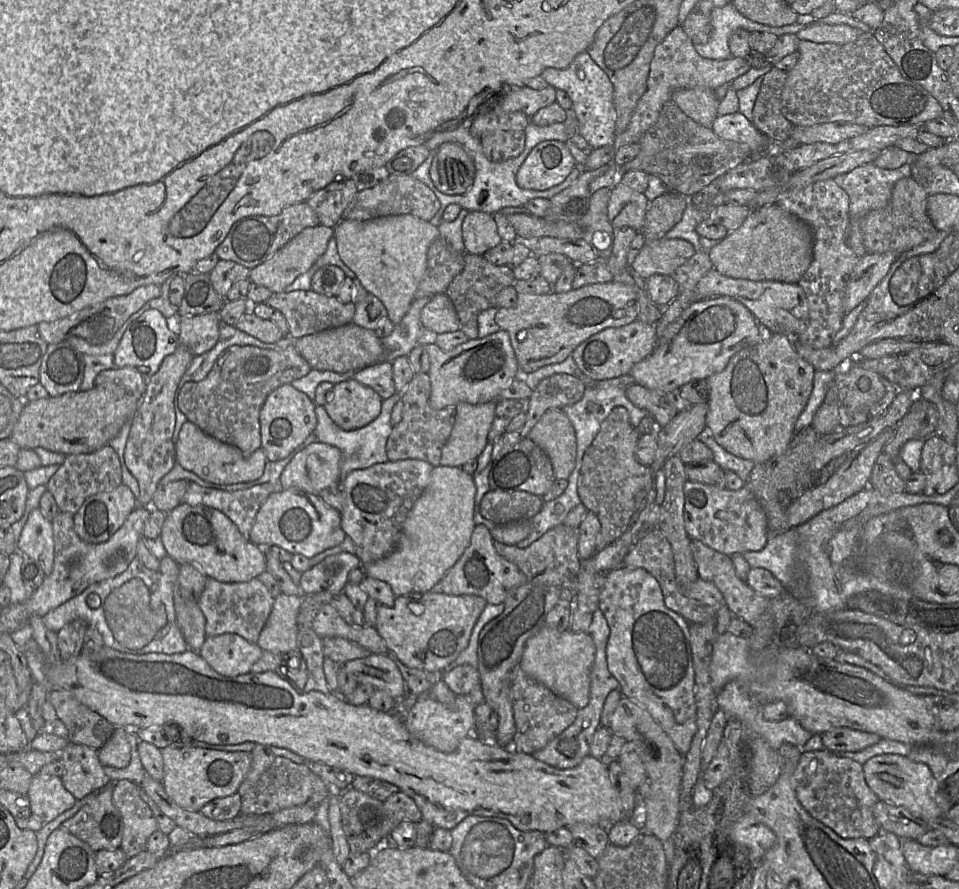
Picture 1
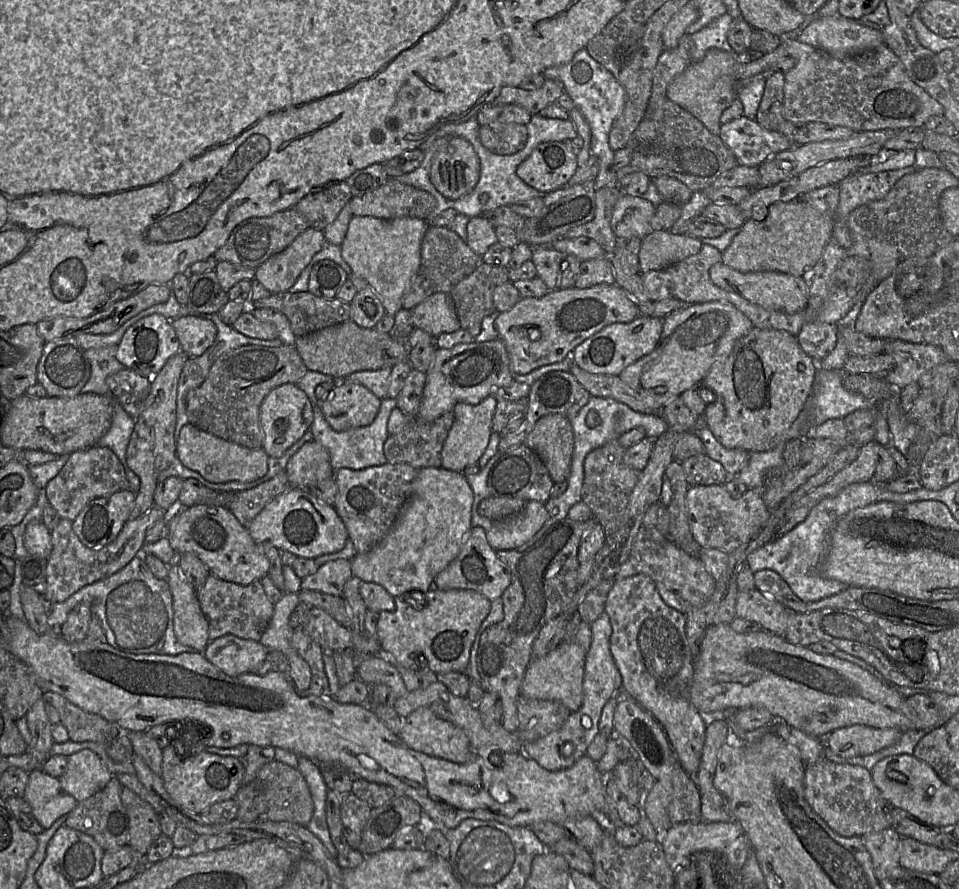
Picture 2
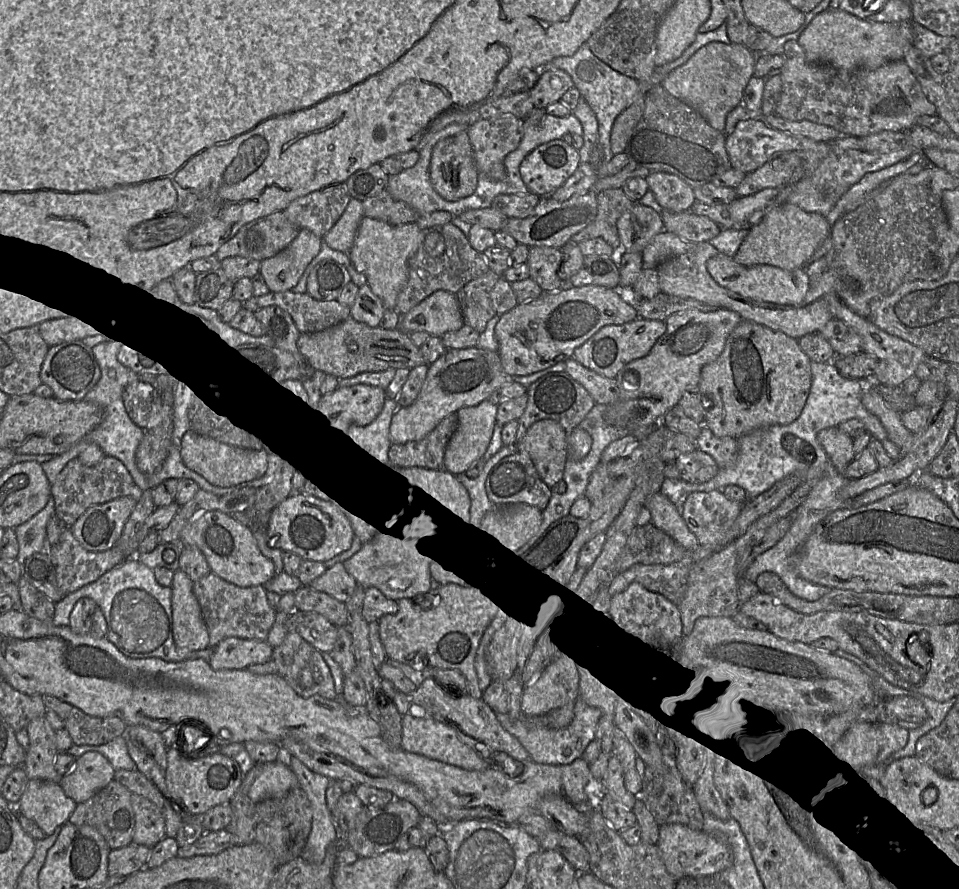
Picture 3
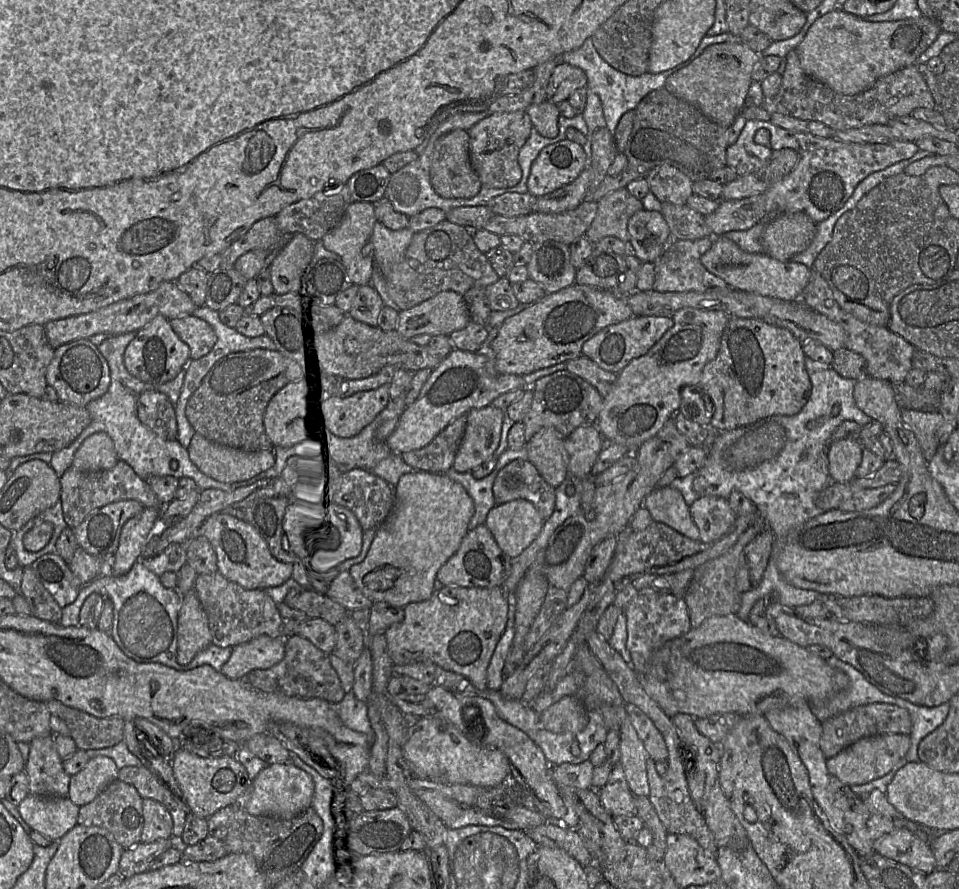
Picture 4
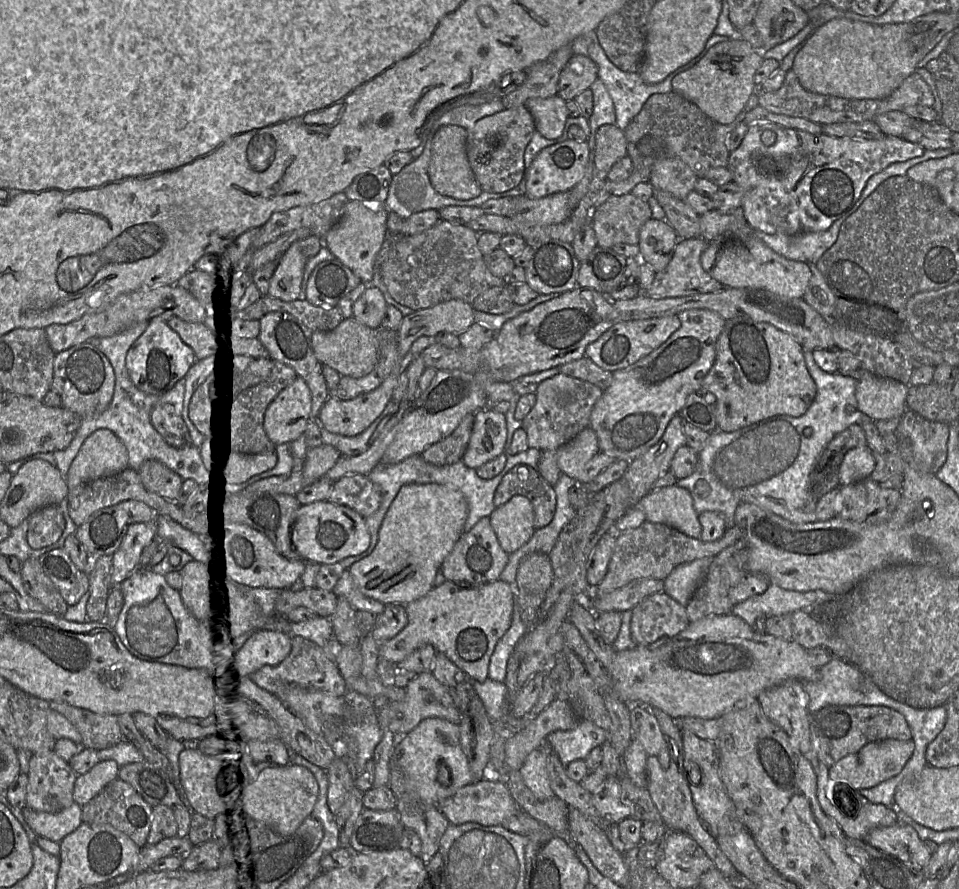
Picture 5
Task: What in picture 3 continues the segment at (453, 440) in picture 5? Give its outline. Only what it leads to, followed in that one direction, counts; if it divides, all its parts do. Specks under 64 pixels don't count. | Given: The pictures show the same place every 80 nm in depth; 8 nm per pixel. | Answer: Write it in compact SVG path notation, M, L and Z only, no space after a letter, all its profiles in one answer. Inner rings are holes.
M455 413L443 418L423 439L399 445L389 445L389 457L399 469L444 470L446 446L456 431Z

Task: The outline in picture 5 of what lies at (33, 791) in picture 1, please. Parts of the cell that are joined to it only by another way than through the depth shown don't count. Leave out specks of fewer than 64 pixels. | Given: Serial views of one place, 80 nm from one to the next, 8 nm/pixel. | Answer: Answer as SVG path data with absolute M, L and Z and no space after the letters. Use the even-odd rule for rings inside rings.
M75 802L58 813L37 812L25 807L22 814L37 836L53 842L61 842L82 823L81 806Z

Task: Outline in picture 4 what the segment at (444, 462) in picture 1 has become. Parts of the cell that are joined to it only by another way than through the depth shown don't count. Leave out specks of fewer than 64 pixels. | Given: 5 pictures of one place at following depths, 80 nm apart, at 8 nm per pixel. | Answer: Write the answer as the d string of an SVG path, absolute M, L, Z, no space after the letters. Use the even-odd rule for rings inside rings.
M492 405L471 409L466 413L467 424L452 468L471 472L491 458L499 446L504 410Z

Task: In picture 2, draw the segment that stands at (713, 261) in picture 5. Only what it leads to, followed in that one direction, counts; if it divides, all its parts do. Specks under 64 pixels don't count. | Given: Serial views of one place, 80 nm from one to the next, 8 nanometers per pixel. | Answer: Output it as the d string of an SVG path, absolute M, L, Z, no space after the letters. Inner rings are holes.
M717 262L711 267L709 276L719 288L734 292L749 302L766 309L793 314L804 310L808 304L808 289L801 276L773 271L742 273L722 262Z

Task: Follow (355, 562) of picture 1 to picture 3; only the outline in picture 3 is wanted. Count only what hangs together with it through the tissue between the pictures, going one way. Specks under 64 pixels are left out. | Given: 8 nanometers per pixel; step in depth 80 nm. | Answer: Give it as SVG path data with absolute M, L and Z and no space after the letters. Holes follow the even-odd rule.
M340 562L328 568L321 576L313 580L309 586L345 603L352 596L358 584L346 571L344 564Z

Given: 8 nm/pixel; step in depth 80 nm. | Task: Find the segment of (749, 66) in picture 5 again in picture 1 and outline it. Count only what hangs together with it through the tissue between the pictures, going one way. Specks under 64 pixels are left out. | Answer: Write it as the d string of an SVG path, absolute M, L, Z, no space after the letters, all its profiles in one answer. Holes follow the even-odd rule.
M697 87L693 89L678 89L671 96L680 110L700 125L711 129L718 116L720 100L714 90Z

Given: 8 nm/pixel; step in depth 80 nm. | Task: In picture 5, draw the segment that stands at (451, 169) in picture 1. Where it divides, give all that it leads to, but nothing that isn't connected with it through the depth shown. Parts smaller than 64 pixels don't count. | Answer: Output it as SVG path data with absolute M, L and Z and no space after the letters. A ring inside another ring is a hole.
M444 125L434 133L428 174L432 186L441 195L469 200L483 191L469 164L467 136L467 129L458 125Z

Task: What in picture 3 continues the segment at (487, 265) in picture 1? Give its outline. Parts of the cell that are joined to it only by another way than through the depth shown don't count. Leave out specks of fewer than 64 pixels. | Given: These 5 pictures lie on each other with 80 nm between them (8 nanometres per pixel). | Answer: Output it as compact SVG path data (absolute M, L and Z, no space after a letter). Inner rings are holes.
M492 270L465 284L457 293L464 325L482 333L487 322L496 315L492 306L490 293L501 278Z

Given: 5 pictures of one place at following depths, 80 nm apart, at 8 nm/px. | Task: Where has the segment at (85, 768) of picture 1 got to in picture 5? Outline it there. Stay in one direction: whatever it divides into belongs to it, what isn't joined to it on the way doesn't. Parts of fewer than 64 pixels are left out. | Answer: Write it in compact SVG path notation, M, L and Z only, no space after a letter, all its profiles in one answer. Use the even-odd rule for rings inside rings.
M114 760L99 761L88 772L78 775L73 790L74 802L83 806L109 782L118 778L119 765Z

